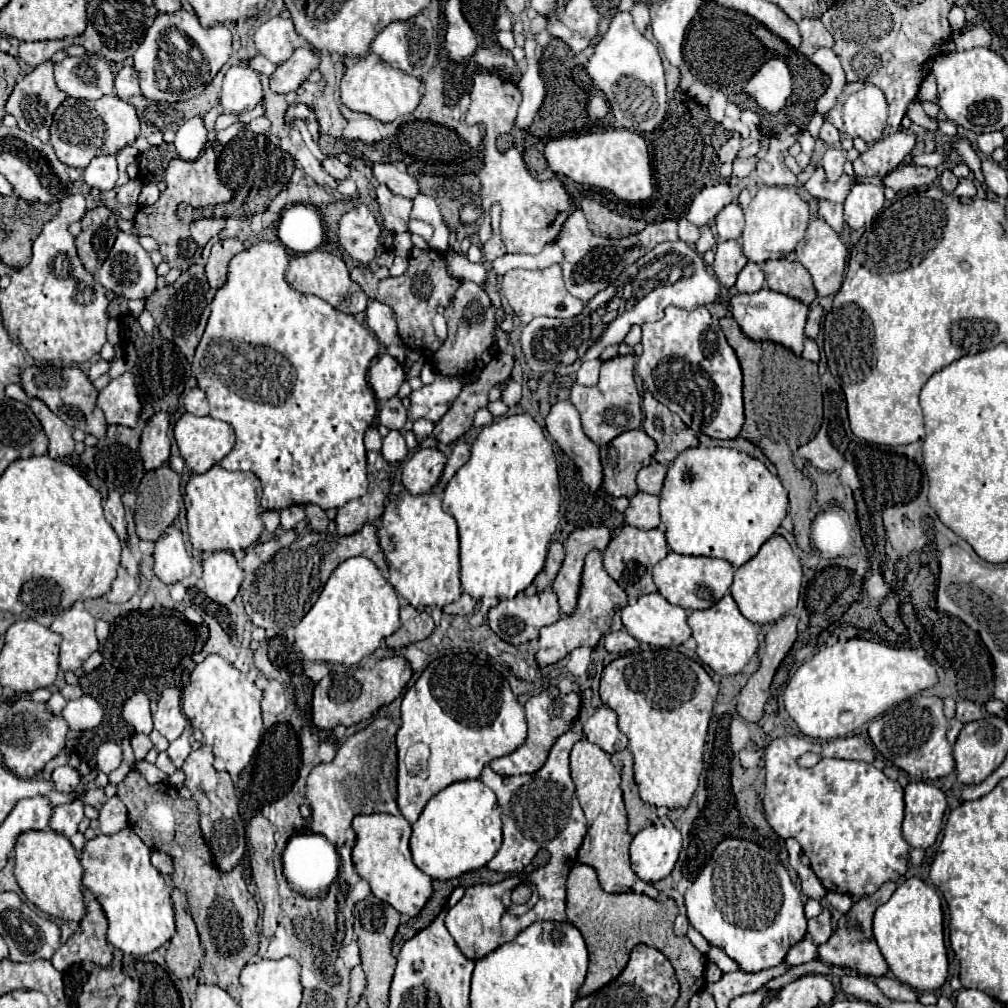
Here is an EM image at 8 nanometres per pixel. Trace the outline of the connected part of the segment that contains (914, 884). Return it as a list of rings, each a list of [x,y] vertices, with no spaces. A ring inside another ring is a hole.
[[[907,878],[893,892],[887,904],[881,904],[873,918],[875,942],[879,944],[889,970],[915,990],[939,990],[949,974],[949,960],[943,936],[943,908],[937,890],[919,878]]]

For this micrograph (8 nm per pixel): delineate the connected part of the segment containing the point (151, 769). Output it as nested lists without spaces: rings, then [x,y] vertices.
[[[143,760],[143,762],[137,762],[137,764],[133,766],[133,770],[141,772],[141,774],[147,778],[149,784],[159,784],[159,782],[165,782],[165,780],[167,780],[167,776],[165,776],[155,764],[147,764],[145,760]]]

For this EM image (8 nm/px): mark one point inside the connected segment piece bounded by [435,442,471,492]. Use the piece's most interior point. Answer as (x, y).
(461, 453)

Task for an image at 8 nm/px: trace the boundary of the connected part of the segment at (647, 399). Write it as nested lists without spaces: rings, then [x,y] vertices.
[[[649,392],[643,396],[643,430],[655,440],[657,452],[653,458],[659,464],[669,466],[683,450],[697,446],[695,432],[683,424],[683,420],[669,412],[667,406],[657,402]]]

